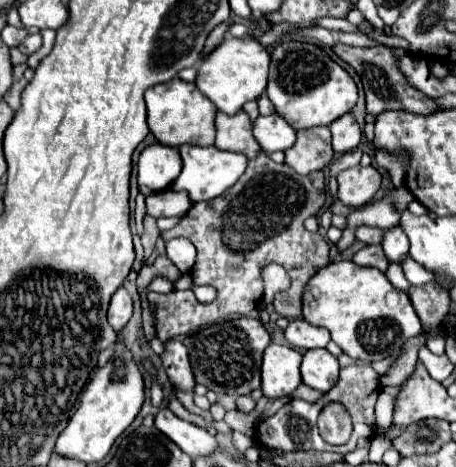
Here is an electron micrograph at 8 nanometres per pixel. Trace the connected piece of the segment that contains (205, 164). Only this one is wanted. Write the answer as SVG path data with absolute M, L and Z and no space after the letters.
M181 145L181 159L183 159L183 171L181 175L173 181L171 189L173 191L187 191L191 195L191 201L211 201L219 197L223 191L233 187L239 177L243 175L247 167L247 157L241 153L233 151L221 151L215 145L211 147L197 147L197 145Z

